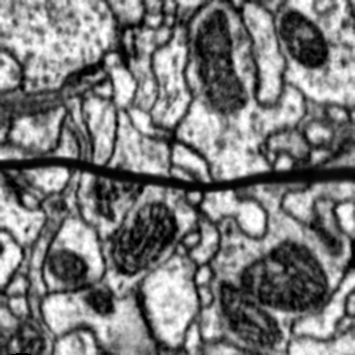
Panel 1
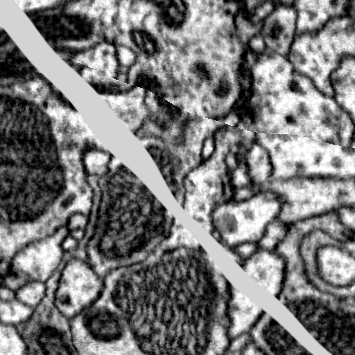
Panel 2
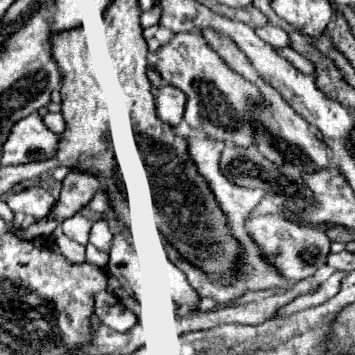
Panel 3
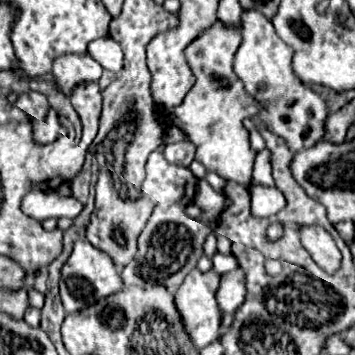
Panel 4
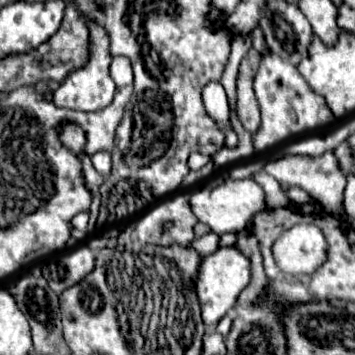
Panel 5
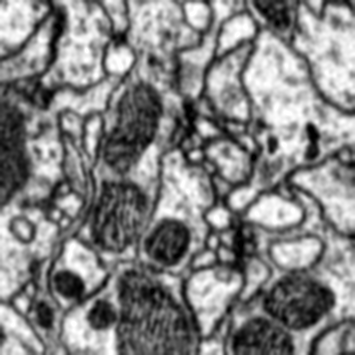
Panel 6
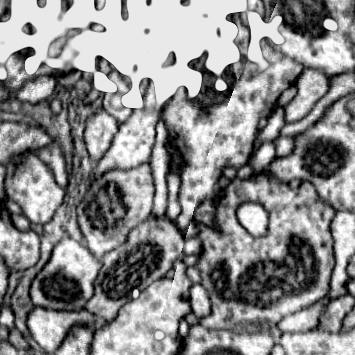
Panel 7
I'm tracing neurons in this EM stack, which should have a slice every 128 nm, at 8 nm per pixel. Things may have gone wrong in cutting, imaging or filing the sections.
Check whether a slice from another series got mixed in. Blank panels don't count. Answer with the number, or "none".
3

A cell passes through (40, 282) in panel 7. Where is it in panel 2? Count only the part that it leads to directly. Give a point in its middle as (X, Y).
(80, 288)

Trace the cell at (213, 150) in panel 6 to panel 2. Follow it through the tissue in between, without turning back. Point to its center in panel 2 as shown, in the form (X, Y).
(258, 161)

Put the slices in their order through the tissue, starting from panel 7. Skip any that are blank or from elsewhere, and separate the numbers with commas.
7, 1, 4, 6, 5, 2

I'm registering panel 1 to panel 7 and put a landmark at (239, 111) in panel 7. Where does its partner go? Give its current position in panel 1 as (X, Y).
(235, 136)

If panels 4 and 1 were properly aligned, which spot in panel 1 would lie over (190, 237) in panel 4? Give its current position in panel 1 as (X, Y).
(180, 219)

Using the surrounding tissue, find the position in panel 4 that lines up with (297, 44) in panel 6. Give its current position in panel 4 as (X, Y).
(287, 39)

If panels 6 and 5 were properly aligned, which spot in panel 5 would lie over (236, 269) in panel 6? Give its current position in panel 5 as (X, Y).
(230, 258)

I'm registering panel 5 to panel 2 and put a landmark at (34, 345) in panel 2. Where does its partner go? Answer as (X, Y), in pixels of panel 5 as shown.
(25, 315)

